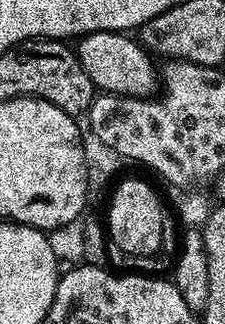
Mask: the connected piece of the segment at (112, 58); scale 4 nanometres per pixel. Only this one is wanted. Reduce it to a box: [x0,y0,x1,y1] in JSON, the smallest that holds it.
[75,31,158,97]

